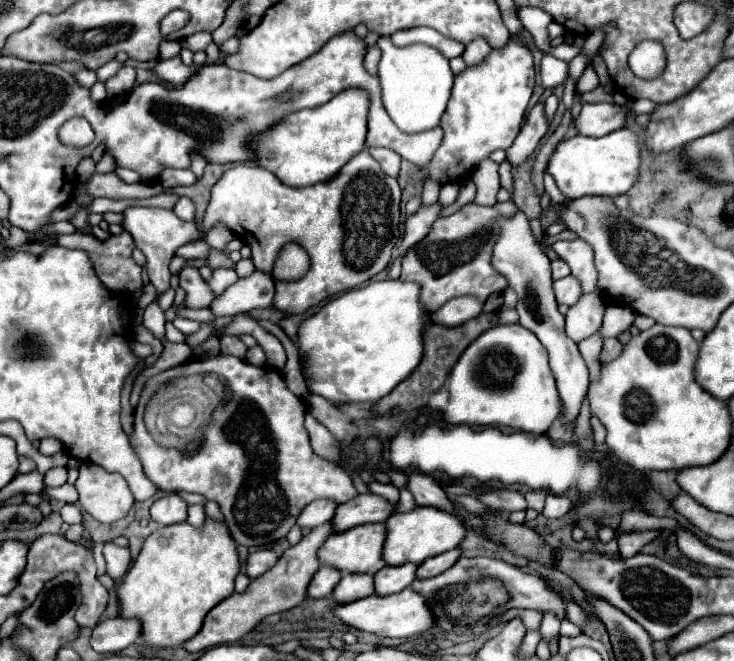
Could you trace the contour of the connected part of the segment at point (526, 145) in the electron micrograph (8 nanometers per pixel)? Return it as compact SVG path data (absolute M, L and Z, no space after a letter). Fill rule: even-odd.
M536 104L528 112L526 122L524 122L518 138L514 140L512 148L506 150L506 160L510 162L512 168L520 166L522 162L526 162L532 156L532 152L538 146L538 142L546 134L546 130L548 130L548 122L546 122L546 116L544 116L544 106Z

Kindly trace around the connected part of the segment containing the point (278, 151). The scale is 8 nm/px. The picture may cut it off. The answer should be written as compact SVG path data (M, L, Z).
M344 90L328 104L318 108L300 110L284 120L264 136L252 136L254 162L272 172L286 186L312 186L322 180L330 180L352 156L364 150L366 138L368 96L362 90Z

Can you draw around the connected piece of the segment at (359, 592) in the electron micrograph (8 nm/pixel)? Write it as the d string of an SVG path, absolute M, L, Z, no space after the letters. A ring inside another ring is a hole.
M344 574L332 592L332 602L348 604L352 600L360 600L372 594L372 574Z

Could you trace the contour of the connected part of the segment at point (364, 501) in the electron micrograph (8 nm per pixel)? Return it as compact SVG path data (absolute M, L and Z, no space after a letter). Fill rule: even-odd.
M358 494L356 500L348 500L338 506L332 524L336 532L344 532L348 528L370 524L370 522L386 522L388 516L396 512L396 504L386 502L378 494Z

